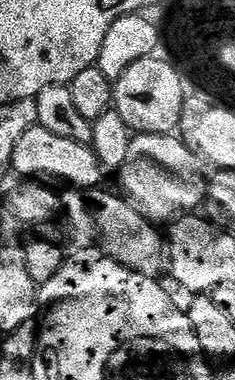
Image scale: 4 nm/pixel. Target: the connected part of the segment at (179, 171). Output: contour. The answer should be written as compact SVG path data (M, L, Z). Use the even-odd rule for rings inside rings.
M136 134L133 135L130 142L130 151L128 151L126 162L118 169L118 176L120 176L121 186L124 187L123 195L143 212L147 220L168 222L181 214L188 214L199 209L196 207L199 204L201 207L205 203L206 176L205 173L200 173L200 168L202 169L202 164L196 153L184 143L179 135Z

